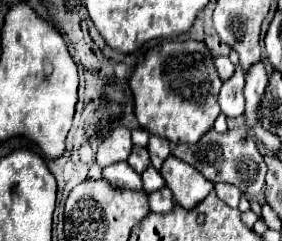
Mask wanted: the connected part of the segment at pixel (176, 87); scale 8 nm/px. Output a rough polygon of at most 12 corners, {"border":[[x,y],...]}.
{"border":[[165,41],[129,79],[151,135],[193,145],[221,113],[205,43]]}

